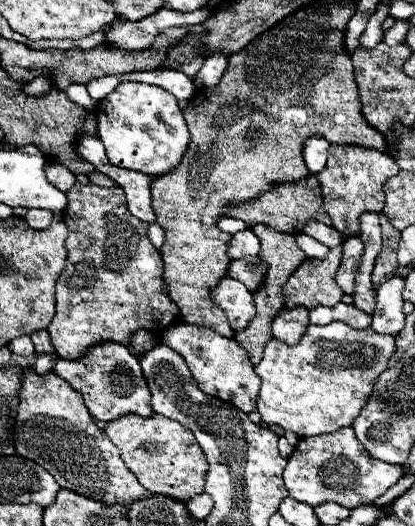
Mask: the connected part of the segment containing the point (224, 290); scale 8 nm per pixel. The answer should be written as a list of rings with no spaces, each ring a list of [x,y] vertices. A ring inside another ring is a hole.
[[[223,276],[217,286],[211,290],[213,302],[225,312],[231,328],[235,332],[245,330],[249,322],[255,318],[255,302],[253,294],[237,280]]]

